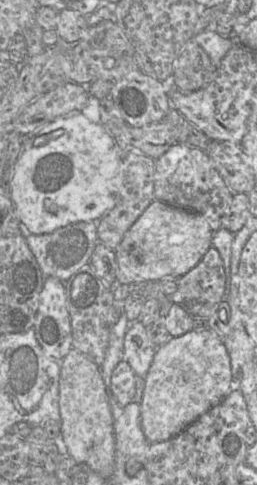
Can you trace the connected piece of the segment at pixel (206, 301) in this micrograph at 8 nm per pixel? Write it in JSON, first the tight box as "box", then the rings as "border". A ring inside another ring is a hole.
{"box":[170,246,226,319],"border":[[[211,246],[201,261],[178,279],[178,288],[170,297],[173,303],[182,306],[193,319],[209,319],[223,301],[225,283],[226,277],[222,257],[216,248]]]}

